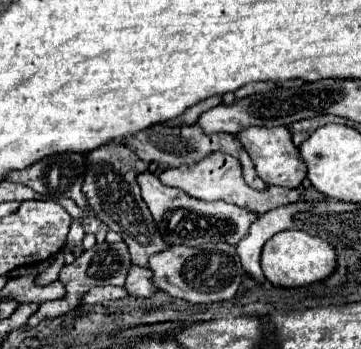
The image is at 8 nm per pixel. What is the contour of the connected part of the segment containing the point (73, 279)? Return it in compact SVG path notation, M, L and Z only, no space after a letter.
M120 241L116 245L114 243L96 243L92 249L84 251L72 265L64 265L62 267L58 279L66 287L66 297L41 304L40 309L34 315L30 315L30 319L28 319L26 325L28 327L36 327L42 321L66 315L68 311L72 311L72 309L76 309L80 305L82 297L90 291L90 287L98 287L98 285L122 285L126 281L126 275L128 275L130 267L132 267L132 261L130 261L130 253L128 253L128 247L126 247L124 241Z

